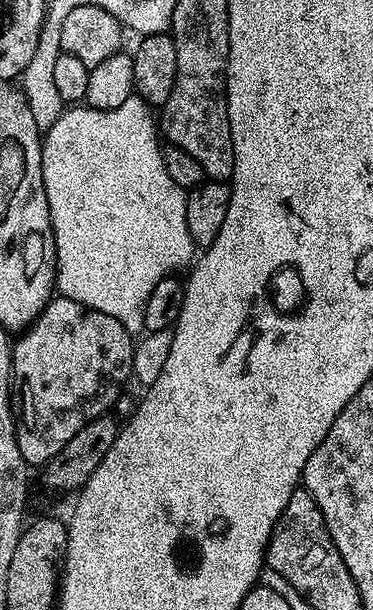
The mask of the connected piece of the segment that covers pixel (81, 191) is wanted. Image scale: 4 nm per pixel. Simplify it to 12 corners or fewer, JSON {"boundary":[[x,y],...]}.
{"boundary":[[139,97],[73,106],[42,181],[55,290],[144,331],[194,259]]}

